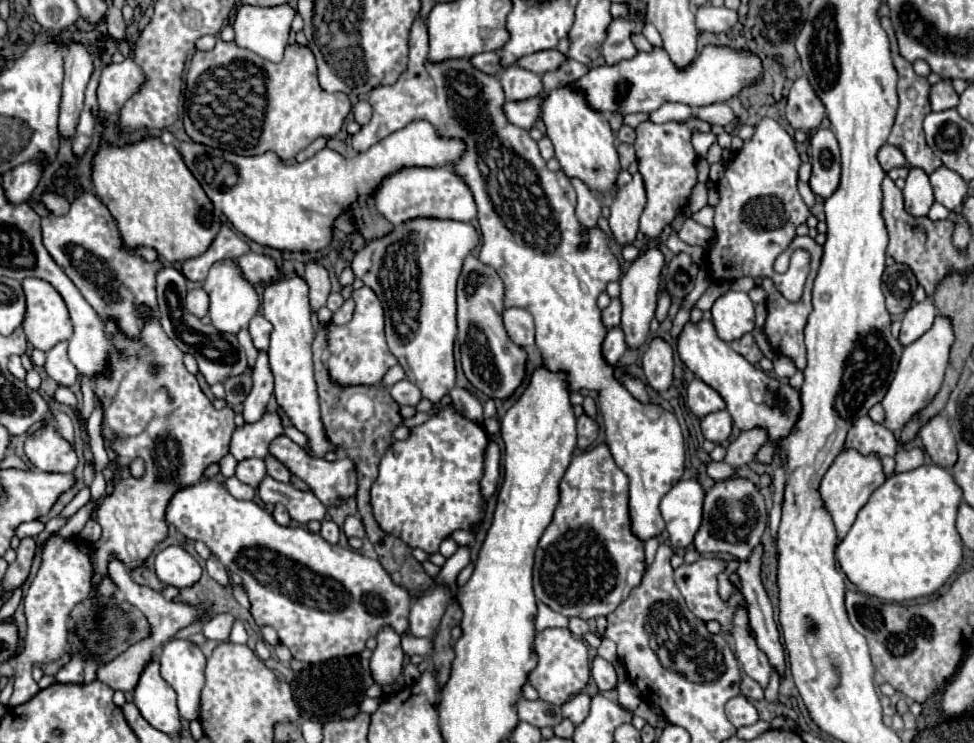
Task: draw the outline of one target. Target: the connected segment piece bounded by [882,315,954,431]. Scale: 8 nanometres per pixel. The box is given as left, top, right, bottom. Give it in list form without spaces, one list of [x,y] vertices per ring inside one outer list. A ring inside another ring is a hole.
[[[936,315],[934,325],[914,343],[910,343],[908,347],[904,347],[898,371],[890,383],[890,389],[886,393],[886,397],[882,399],[884,411],[886,411],[886,423],[884,427],[890,431],[898,431],[902,429],[912,415],[916,415],[918,411],[922,411],[938,393],[942,379],[944,379],[944,371],[948,367],[948,353],[950,347],[954,343],[954,331],[952,331],[952,319],[944,317],[944,315]]]

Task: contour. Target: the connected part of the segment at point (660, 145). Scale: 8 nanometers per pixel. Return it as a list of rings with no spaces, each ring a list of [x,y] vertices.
[[[694,117],[686,123],[650,123],[644,121],[636,127],[636,141],[634,149],[638,155],[638,171],[642,175],[644,187],[646,187],[646,207],[640,215],[640,231],[646,237],[658,237],[666,225],[672,223],[672,219],[684,211],[688,205],[688,197],[692,193],[692,187],[696,185],[696,151],[690,143],[694,131],[710,131],[712,125],[702,123],[702,119]]]

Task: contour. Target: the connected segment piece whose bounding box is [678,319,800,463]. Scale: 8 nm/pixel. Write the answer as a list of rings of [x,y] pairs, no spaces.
[[[700,319],[698,323],[688,321],[686,327],[682,327],[678,335],[678,357],[698,379],[702,379],[722,395],[732,421],[740,431],[748,431],[754,427],[764,427],[768,431],[768,443],[758,451],[756,459],[760,463],[770,463],[776,457],[776,441],[788,437],[792,425],[800,415],[800,393],[790,385],[768,377],[762,369],[756,369],[742,355],[732,351],[730,345],[716,335],[712,321],[706,319]]]

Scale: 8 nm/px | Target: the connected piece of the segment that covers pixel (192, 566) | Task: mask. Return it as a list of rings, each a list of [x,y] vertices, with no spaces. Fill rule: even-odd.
[[[170,545],[160,551],[156,555],[154,569],[164,585],[174,585],[178,589],[194,585],[202,575],[200,563],[178,545]]]

